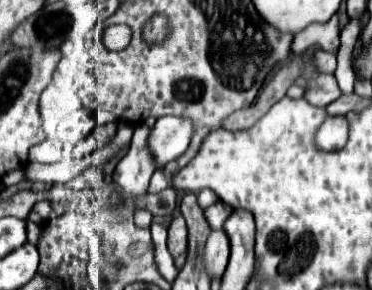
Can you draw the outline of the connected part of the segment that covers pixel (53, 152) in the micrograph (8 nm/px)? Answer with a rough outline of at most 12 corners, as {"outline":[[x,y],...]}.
{"outline":[[49,141],[31,147],[29,161],[53,163],[61,149]]}

